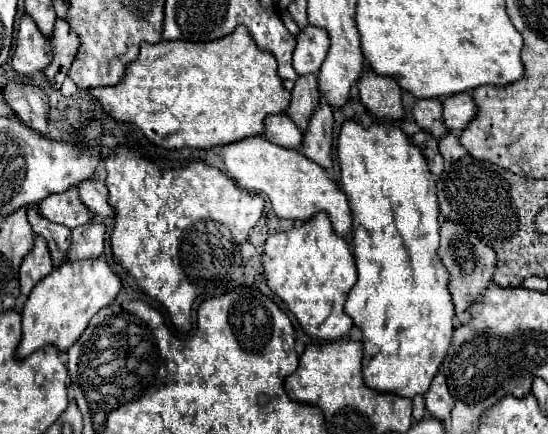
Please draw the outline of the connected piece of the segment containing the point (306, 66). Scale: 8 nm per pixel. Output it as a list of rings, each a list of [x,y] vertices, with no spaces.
[[[306,26],[298,34],[298,44],[294,50],[294,70],[304,76],[304,74],[318,74],[326,52],[330,48],[330,36],[324,32],[324,28],[316,26]]]

